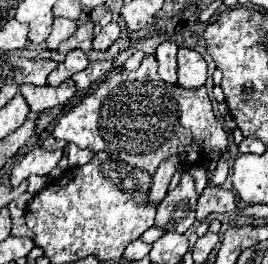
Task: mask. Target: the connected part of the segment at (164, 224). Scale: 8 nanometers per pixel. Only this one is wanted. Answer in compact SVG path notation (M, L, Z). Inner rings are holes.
M184 174L180 184L158 204L154 226L164 232L184 234L196 222L196 202L198 194L194 190L194 180L190 174Z

